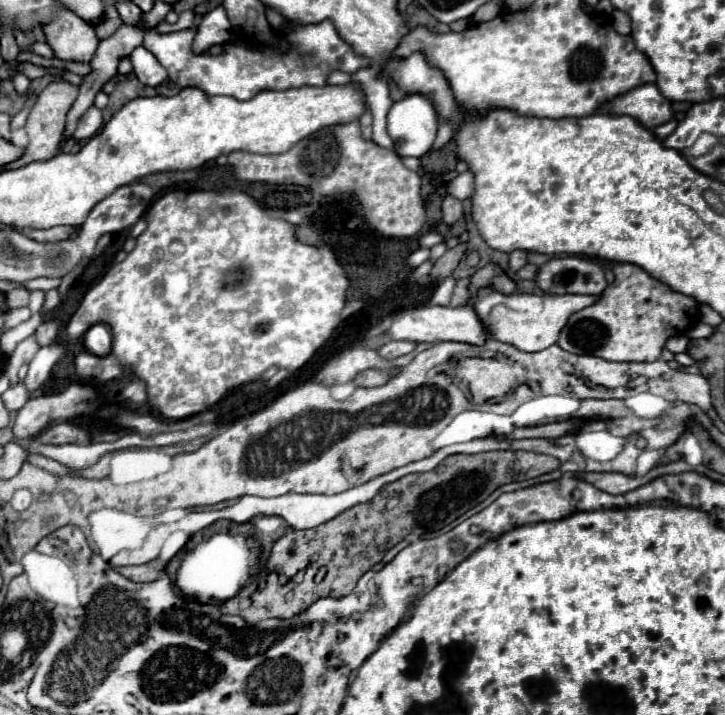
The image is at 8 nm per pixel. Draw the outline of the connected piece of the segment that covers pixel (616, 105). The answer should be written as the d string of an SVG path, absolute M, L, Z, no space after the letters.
M654 83L624 93L612 103L606 103L602 111L610 111L614 115L632 115L634 119L640 119L640 123L644 123L648 129L668 123L674 117L672 103L660 93Z

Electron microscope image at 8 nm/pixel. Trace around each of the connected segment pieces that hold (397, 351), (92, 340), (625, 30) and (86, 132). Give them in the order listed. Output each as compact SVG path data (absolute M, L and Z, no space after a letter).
M388 341L386 345L382 345L378 349L378 353L384 359L394 359L394 357L400 357L400 355L414 351L414 347L416 347L416 343L410 343L410 341Z
M98 323L98 325L92 325L86 333L84 333L84 349L92 355L98 355L98 357L104 357L110 353L110 331L106 325Z
M614 9L614 13L612 13L612 25L616 27L616 31L620 31L620 35L628 35L630 31L632 31L632 27L630 27L630 19L628 19L628 15L624 13L624 11L618 11L618 9Z
M94 105L88 107L88 111L80 117L78 121L78 127L74 131L74 137L76 139L90 139L98 133L98 129L102 127L102 111L96 109Z

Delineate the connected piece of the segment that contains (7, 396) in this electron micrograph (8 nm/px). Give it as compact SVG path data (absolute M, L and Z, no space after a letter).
M24 363L24 365L20 367L20 373L18 373L18 375L20 375L18 384L7 389L2 396L3 402L10 412L20 410L29 399L35 396L34 394L28 393L24 385L27 371L28 365Z

